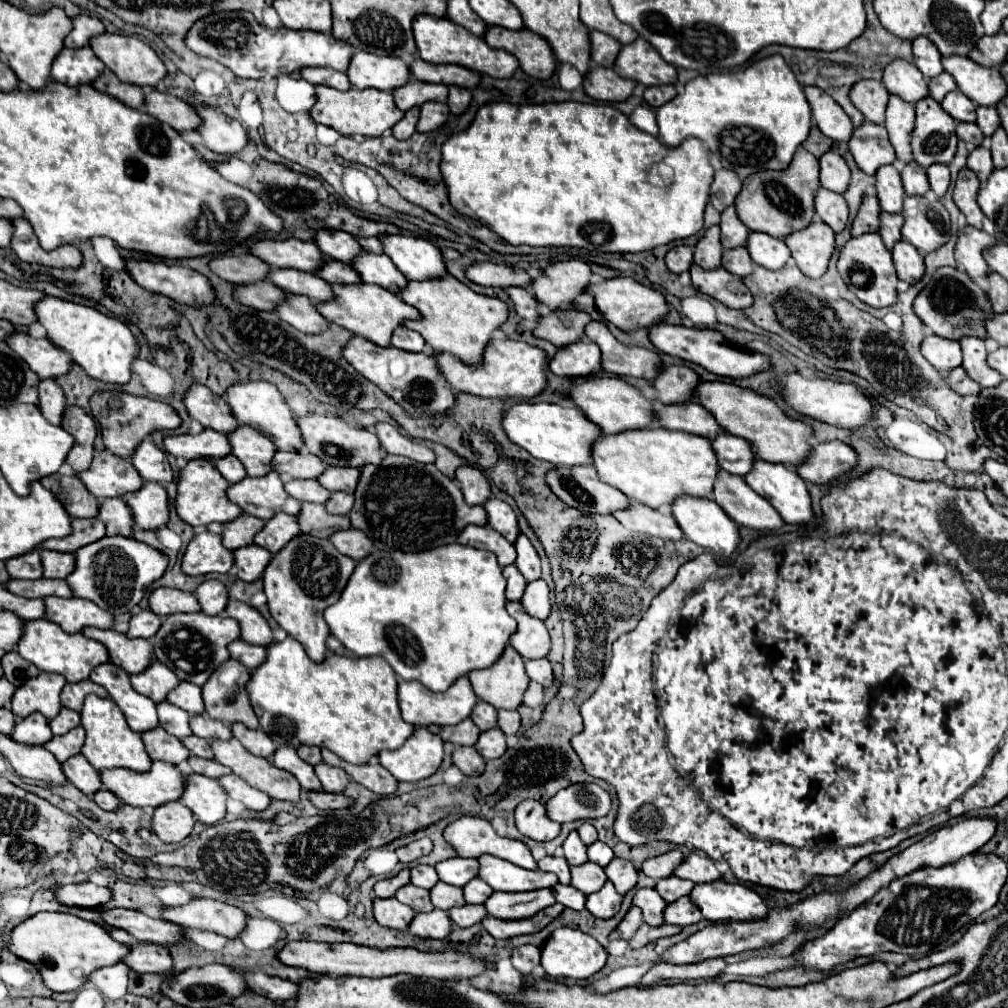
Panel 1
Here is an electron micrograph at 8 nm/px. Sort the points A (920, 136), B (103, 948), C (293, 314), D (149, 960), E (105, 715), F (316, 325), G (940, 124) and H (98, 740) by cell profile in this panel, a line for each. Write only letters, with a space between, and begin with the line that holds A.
A G
B
C F
D
E H

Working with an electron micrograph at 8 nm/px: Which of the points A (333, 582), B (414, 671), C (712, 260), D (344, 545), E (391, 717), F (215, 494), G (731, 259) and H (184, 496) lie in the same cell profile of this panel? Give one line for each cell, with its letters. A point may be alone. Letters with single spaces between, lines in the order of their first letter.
A
B
C
D
E
F H
G

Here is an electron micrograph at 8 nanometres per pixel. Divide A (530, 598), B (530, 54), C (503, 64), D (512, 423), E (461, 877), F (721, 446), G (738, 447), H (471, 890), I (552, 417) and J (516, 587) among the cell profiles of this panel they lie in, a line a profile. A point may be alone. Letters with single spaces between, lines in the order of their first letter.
A
B
C
D I
E
F G
H
J

